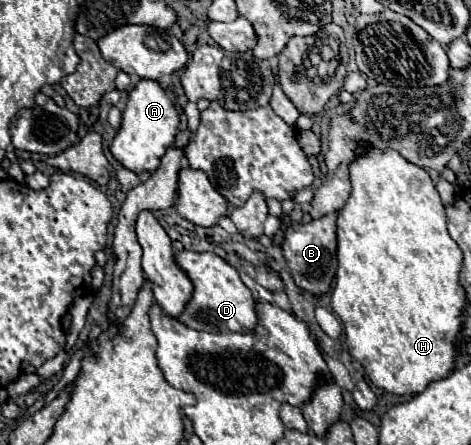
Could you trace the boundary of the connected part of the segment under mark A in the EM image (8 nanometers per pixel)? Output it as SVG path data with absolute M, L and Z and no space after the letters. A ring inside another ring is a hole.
M139 79L139 83L129 91L121 127L111 143L111 153L119 163L123 163L127 169L135 173L155 171L165 151L173 145L177 129L179 129L179 111L171 91L161 87L159 81Z

